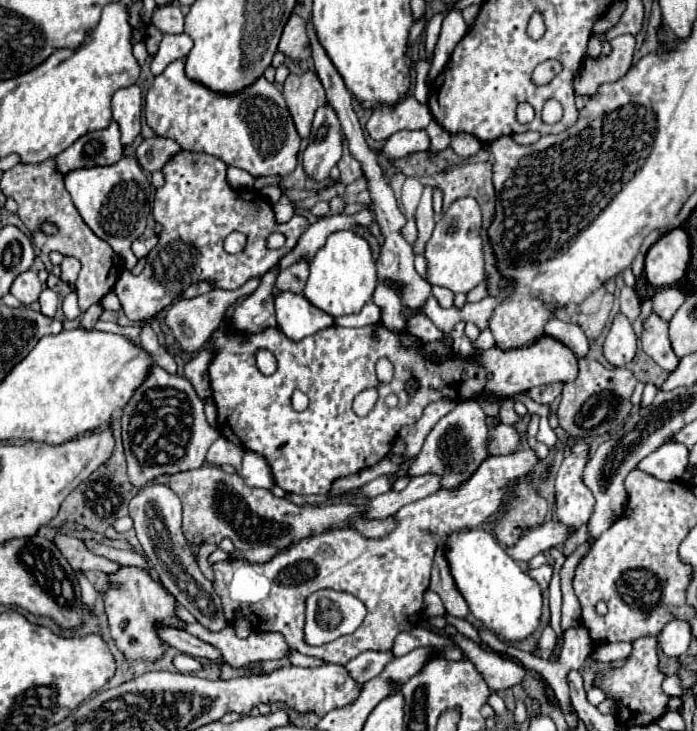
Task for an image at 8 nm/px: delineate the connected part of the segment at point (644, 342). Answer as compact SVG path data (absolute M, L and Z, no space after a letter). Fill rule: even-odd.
M651 312L649 318L643 322L641 346L665 372L675 370L679 360L673 354L669 338L667 338L667 322L663 318L659 318L659 314L655 314L655 312Z

